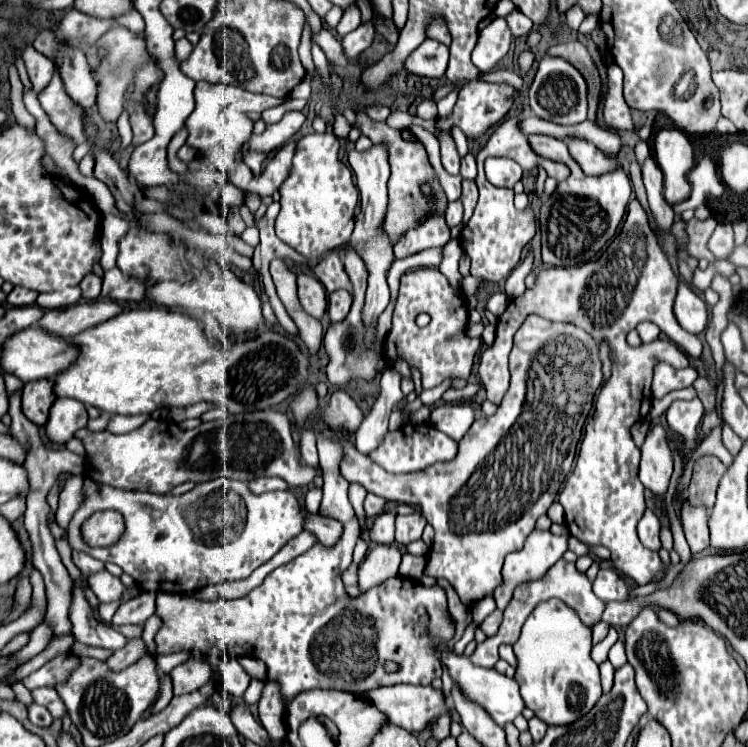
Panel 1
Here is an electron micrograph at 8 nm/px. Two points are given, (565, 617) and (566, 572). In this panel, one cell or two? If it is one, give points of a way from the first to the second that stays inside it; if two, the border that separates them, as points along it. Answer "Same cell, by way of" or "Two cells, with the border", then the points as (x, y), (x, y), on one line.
Two cells, with the border (513, 645), (519, 639), (522, 627), (530, 613), (540, 603), (550, 599), (559, 599), (561, 602), (572, 607), (580, 616), (580, 619), (591, 628)

